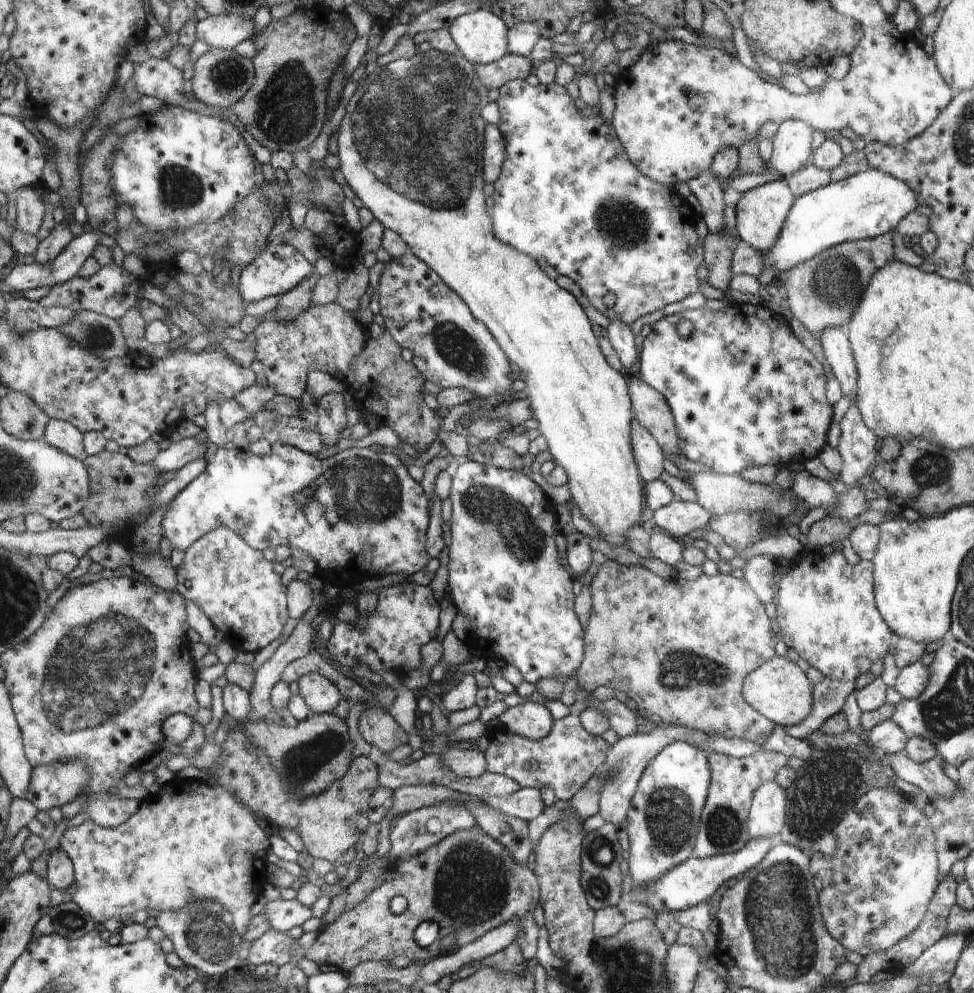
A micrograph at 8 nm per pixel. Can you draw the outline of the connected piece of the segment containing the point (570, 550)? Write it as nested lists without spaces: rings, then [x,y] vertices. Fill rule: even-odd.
[[[576,530],[564,536],[562,541],[567,567],[574,576],[582,577],[592,562],[592,548],[588,537]]]

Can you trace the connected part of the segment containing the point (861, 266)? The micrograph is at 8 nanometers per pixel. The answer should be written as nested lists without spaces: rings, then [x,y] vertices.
[[[894,231],[872,239],[840,243],[787,270],[779,283],[787,290],[789,317],[799,321],[809,336],[818,339],[830,328],[845,328],[872,274],[894,260],[892,236]]]

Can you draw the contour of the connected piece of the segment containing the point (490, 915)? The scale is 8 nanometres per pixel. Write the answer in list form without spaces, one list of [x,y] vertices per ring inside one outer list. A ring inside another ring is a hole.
[[[474,825],[472,828],[468,830],[460,830],[449,834],[446,838],[443,838],[438,844],[434,846],[426,848],[424,852],[418,852],[418,854],[414,854],[412,858],[408,858],[408,860],[396,860],[394,864],[390,865],[390,875],[389,879],[386,882],[382,882],[376,890],[373,890],[367,897],[364,902],[357,904],[352,910],[345,912],[338,918],[338,920],[332,922],[324,928],[322,932],[318,932],[319,935],[315,938],[315,941],[311,943],[309,947],[306,947],[304,950],[303,956],[308,958],[308,960],[312,960],[312,962],[316,962],[319,964],[330,964],[330,966],[337,966],[340,971],[343,973],[348,973],[353,970],[354,967],[357,967],[361,962],[366,961],[387,961],[391,962],[394,958],[398,958],[398,956],[406,956],[406,958],[411,959],[411,962],[414,964],[417,963],[426,963],[429,959],[433,959],[434,957],[443,955],[448,952],[451,953],[458,947],[462,945],[473,943],[474,940],[480,939],[482,935],[486,935],[488,932],[492,931],[494,928],[498,926],[502,926],[502,924],[508,924],[513,921],[517,921],[520,926],[518,926],[518,932],[516,932],[516,938],[514,941],[518,946],[520,946],[520,950],[522,950],[522,956],[524,956],[524,960],[526,960],[530,965],[535,962],[536,950],[537,950],[537,940],[538,940],[538,924],[534,921],[532,917],[534,909],[536,908],[536,904],[539,903],[539,891],[540,891],[540,882],[536,882],[536,876],[532,874],[532,870],[528,868],[525,864],[518,864],[516,860],[514,860],[514,856],[510,856],[508,850],[500,844],[500,842],[494,840],[493,837],[486,833],[480,828],[478,825]],[[394,896],[404,896],[407,900],[407,908],[405,911],[400,914],[392,914],[390,911],[390,900],[394,898]],[[424,921],[436,922],[439,928],[439,939],[444,938],[445,936],[454,936],[455,944],[450,944],[450,946],[443,950],[427,950],[427,948],[419,946],[416,941],[414,941],[414,930]]]

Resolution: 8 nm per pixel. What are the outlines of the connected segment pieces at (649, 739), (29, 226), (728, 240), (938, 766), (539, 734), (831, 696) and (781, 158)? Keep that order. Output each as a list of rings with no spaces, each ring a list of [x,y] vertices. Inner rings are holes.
[[[682,724],[656,726],[654,730],[646,730],[642,728],[639,732],[634,732],[630,736],[624,736],[610,745],[609,756],[606,756],[605,764],[598,768],[596,774],[602,780],[602,788],[598,792],[598,806],[599,814],[610,824],[622,824],[627,820],[628,810],[632,802],[632,797],[636,794],[638,782],[646,766],[656,758],[657,754],[662,752],[670,743],[676,741],[684,741],[693,744],[695,747],[706,752],[716,752],[716,754],[725,754],[726,756],[733,756],[736,758],[755,756],[756,752],[760,752],[759,744],[754,742],[742,740],[740,738],[724,738],[724,736],[710,736],[702,730],[693,729],[690,726]]]
[[[26,186],[18,192],[17,224],[28,234],[38,235],[46,218],[46,204],[35,186]]]
[[[726,229],[721,232],[708,232],[706,235],[706,267],[710,272],[707,282],[723,292],[729,290],[730,280],[734,275],[731,271],[731,260],[739,243],[739,239]]]
[[[902,751],[890,756],[889,765],[900,780],[922,788],[929,798],[942,796],[942,798],[950,799],[956,790],[956,783],[942,769],[943,758],[940,753],[928,762],[920,764],[910,760]]]
[[[533,699],[514,707],[507,707],[500,714],[499,720],[506,730],[518,733],[518,736],[540,740],[552,730],[555,719],[543,702],[536,699],[534,702]]]
[[[825,677],[814,685],[814,708],[810,714],[796,726],[787,727],[788,734],[798,739],[805,739],[816,732],[831,716],[843,709],[846,699],[855,692],[854,682],[837,681]]]
[[[784,120],[773,138],[773,153],[767,167],[788,178],[811,163],[812,132],[815,130],[802,120]]]

